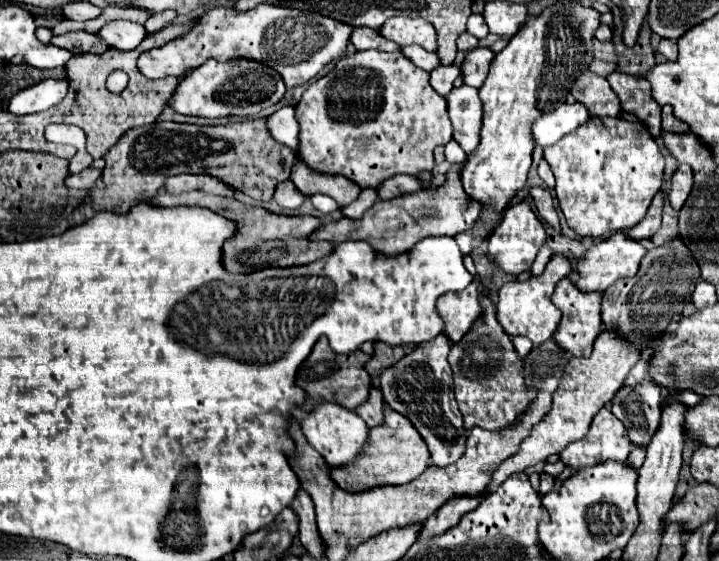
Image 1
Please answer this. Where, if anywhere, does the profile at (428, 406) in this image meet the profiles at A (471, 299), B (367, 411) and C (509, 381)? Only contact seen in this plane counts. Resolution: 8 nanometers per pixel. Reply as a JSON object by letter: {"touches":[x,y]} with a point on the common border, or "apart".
{"A":{"touches":[448,338]},"B":{"touches":[382,396]},"C":{"touches":[453,390]}}

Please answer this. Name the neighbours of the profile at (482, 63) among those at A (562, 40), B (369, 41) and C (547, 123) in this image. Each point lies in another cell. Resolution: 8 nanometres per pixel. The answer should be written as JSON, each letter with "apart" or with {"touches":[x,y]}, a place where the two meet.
{"A":{"touches":[488,72]},"B":"apart","C":"apart"}

